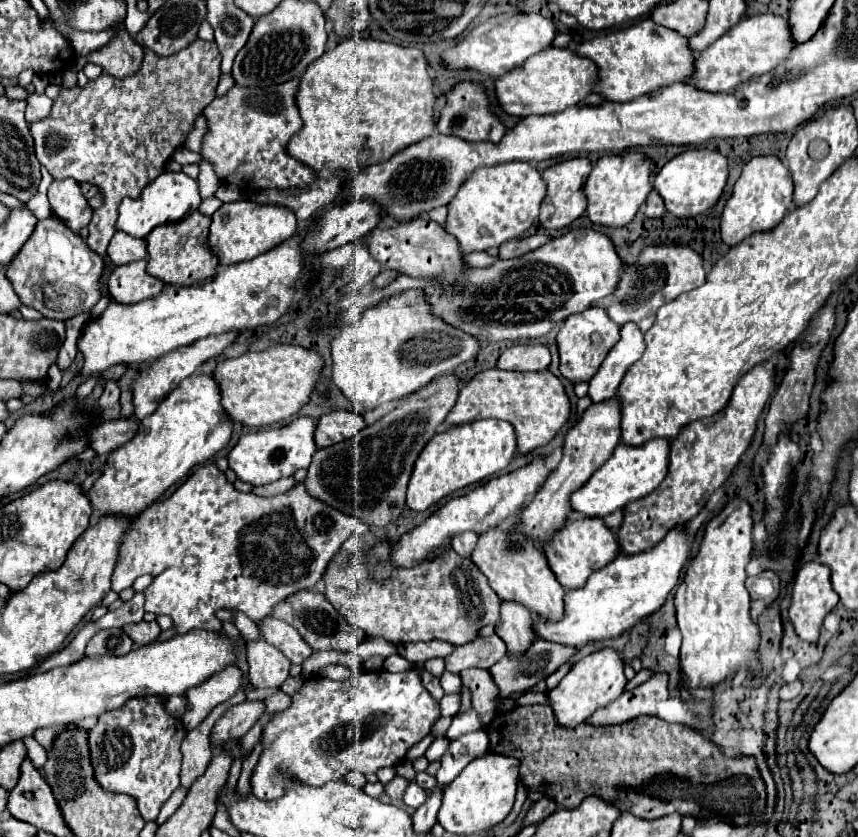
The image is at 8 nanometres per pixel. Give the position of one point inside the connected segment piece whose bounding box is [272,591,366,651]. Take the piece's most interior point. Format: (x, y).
(316, 620)

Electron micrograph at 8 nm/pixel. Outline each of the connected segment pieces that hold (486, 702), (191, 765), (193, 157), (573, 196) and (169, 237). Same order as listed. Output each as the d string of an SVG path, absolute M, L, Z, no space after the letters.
M466 669L460 673L464 687L470 689L472 707L480 713L480 721L486 727L492 717L496 717L496 701L500 699L500 689L492 681L492 675L486 669Z
M239 689L228 701L216 706L204 719L202 725L188 731L184 741L182 741L182 773L180 773L180 779L182 779L182 787L184 789L190 789L192 783L204 775L204 771L208 769L208 763L212 759L212 747L210 744L210 733L217 720L223 716L223 714L232 705L236 705L246 700L246 694L244 689Z
M178 149L176 153L174 153L174 157L172 157L174 161L178 161L178 163L198 163L200 161L200 157L198 157L198 153L192 153L192 151L188 151L188 149Z
M574 157L560 161L552 167L548 167L542 173L542 179L546 181L546 197L540 207L540 225L546 229L562 229L576 221L586 211L586 197L584 197L584 181L588 179L592 171L592 163L586 157Z
M200 211L190 213L188 217L168 223L168 225L158 225L148 237L148 267L146 271L164 283L170 285L182 285L190 287L196 283L202 283L210 277L216 275L218 267L218 257L212 253L208 247L208 227L210 227L210 217L202 215Z

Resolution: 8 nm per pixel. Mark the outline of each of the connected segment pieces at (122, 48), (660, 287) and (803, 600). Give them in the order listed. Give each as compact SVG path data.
M124 23L116 25L114 29L118 29L118 39L112 39L106 47L90 53L88 57L78 57L78 61L76 61L78 71L80 71L80 67L84 67L84 63L92 61L92 63L100 65L104 69L104 73L118 77L118 79L138 73L142 59L144 59L142 47L132 41L132 37L124 29Z
M646 247L638 261L634 265L628 265L622 273L620 285L616 293L612 295L610 305L606 307L610 319L618 325L624 325L628 321L638 323L638 327L646 333L654 321L656 321L656 311L664 305L674 301L680 293L692 291L700 287L706 281L706 271L704 271L704 261L700 253L696 253L690 247Z
M808 561L800 567L796 581L794 581L794 591L792 591L792 603L788 609L790 621L794 623L794 629L802 641L818 641L822 621L824 617L838 605L838 595L830 585L830 569L818 561Z

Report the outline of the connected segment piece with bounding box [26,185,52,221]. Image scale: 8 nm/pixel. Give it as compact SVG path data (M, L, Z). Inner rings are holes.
M40 185L40 187L38 187L38 193L32 197L32 201L26 203L28 209L30 209L40 221L44 221L44 219L48 219L48 217L52 215L50 205L48 205L48 199L46 199L46 189L48 189L48 187Z

